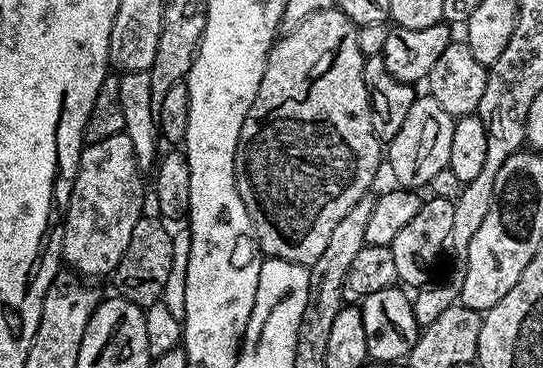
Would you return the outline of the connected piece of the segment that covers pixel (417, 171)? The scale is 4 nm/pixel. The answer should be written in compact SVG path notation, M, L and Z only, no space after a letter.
M428 95L418 96L411 103L411 111L407 111L407 119L403 127L399 127L399 135L388 142L387 169L393 172L393 177L402 189L415 189L418 191L432 186L435 175L439 171L448 169L451 159L451 135L453 134L453 116L434 97Z

